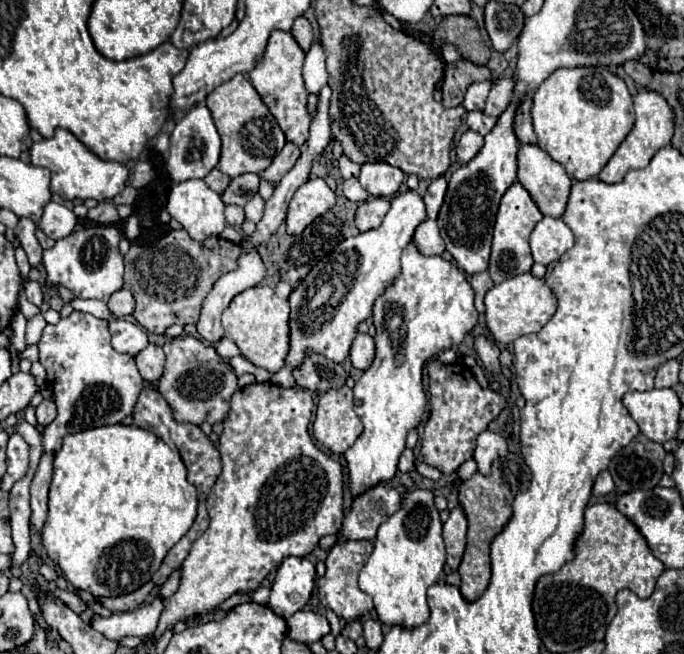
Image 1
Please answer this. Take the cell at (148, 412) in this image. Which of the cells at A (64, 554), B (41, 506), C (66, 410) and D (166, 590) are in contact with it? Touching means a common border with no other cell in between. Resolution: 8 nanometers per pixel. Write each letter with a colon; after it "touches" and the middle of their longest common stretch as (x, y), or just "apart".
A: touches (187, 481)
B: apart
C: touches (137, 399)
D: touches (167, 578)

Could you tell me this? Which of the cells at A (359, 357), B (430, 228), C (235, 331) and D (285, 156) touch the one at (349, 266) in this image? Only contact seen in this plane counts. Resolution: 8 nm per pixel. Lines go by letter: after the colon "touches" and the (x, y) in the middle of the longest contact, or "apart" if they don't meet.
A: touches (350, 345)
B: touches (417, 227)
C: touches (289, 337)
D: apart

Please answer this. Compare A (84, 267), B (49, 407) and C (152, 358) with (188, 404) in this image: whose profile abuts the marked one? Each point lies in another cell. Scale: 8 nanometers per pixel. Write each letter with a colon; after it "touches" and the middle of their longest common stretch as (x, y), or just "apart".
A: apart
B: apart
C: touches (164, 365)

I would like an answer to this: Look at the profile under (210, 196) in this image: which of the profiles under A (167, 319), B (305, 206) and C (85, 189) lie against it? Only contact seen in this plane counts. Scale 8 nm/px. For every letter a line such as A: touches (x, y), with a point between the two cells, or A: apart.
A: touches (196, 239)
B: apart
C: apart

